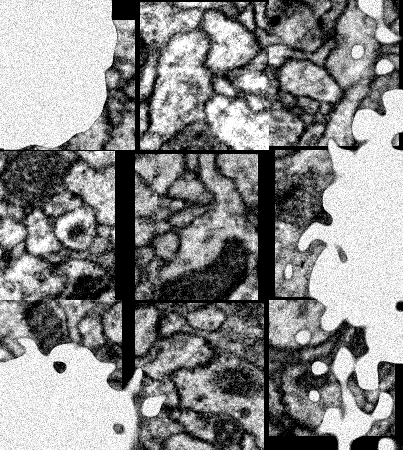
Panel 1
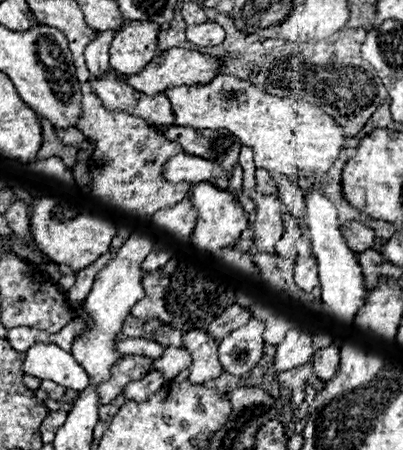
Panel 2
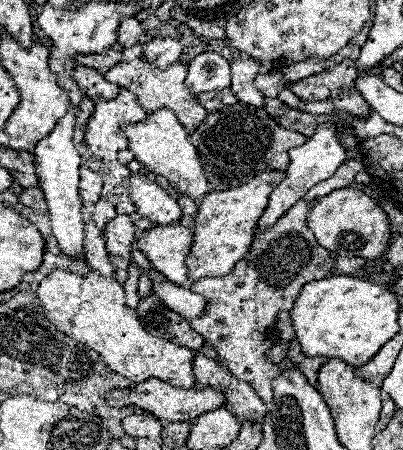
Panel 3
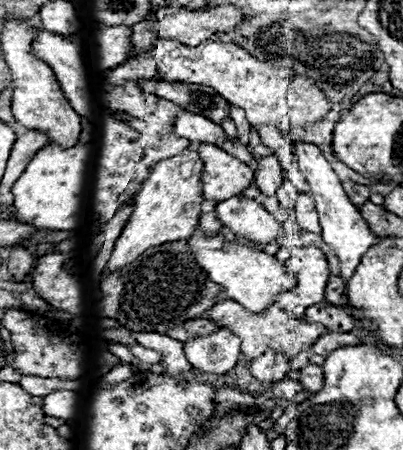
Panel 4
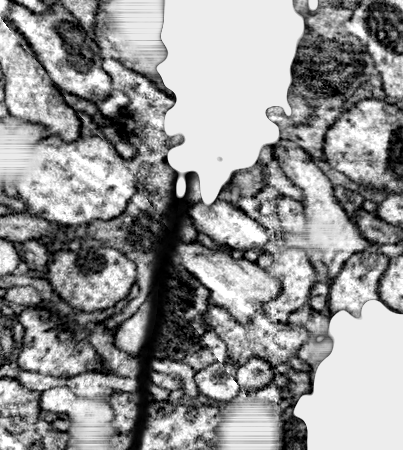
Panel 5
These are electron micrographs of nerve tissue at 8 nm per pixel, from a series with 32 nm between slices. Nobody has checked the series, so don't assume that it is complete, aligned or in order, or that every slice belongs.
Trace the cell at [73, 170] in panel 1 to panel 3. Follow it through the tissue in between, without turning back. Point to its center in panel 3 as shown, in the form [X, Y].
[154, 88]

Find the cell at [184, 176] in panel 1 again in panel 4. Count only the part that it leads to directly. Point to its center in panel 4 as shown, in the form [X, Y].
[336, 320]

